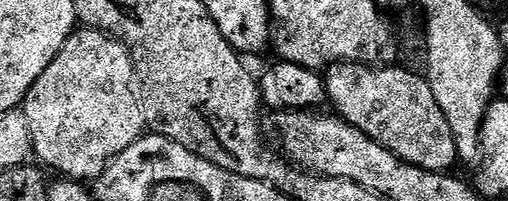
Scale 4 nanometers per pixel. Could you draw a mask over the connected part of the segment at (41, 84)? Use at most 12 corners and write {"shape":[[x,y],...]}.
{"shape":[[87,26],[30,86],[35,159],[91,182],[145,135],[128,47]]}

